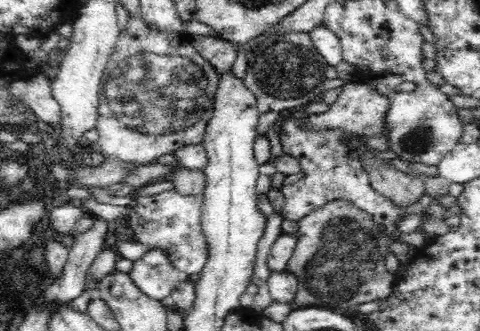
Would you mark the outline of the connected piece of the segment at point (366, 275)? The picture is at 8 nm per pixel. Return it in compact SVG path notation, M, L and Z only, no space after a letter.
M336 199L323 207L313 209L311 213L296 222L299 226L297 232L294 233L297 236L297 245L285 267L287 271L297 276L299 281L292 310L303 307L323 307L343 315L356 311L363 303L388 297L398 276L385 270L382 263L385 256L390 253L389 247L393 243L407 241L405 235L391 240L387 236L387 230L379 228L379 224L373 222L371 214L357 208L353 202L347 199Z

